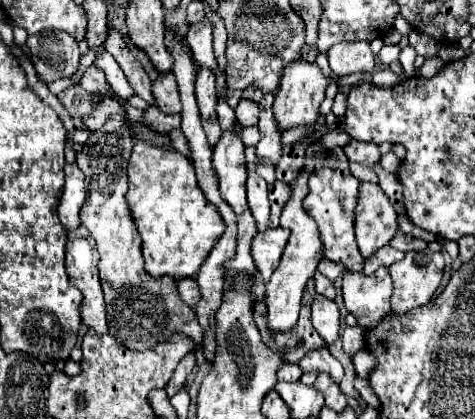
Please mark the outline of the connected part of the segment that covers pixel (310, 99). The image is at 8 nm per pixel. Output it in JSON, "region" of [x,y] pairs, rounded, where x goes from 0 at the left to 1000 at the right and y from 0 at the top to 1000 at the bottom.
{"region":[[[629,146],[629,150],[604,155],[596,189],[587,198],[587,222],[583,222],[579,246],[575,246],[575,274],[579,274],[583,308],[604,313],[604,308],[617,308],[625,298],[655,298],[659,289],[667,289],[672,251],[684,232],[684,208],[693,198],[701,198],[701,193],[693,193],[663,150]]]}

